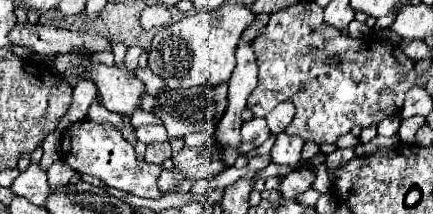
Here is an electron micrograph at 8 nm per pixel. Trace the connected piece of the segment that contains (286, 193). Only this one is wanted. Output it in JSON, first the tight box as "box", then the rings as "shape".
{"box":[278,170,314,198],"shape":[[[296,170],[296,172],[290,172],[290,174],[286,174],[280,180],[278,192],[282,194],[282,198],[296,198],[304,190],[312,188],[312,180],[314,180],[314,172],[312,170]]]}

